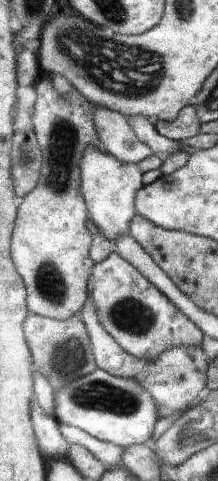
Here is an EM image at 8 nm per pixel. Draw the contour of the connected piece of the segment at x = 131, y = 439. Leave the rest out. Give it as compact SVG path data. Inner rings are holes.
M99 368L54 393L54 417L59 424L78 427L91 437L125 448L149 442L159 419L159 407L137 380L120 378Z

